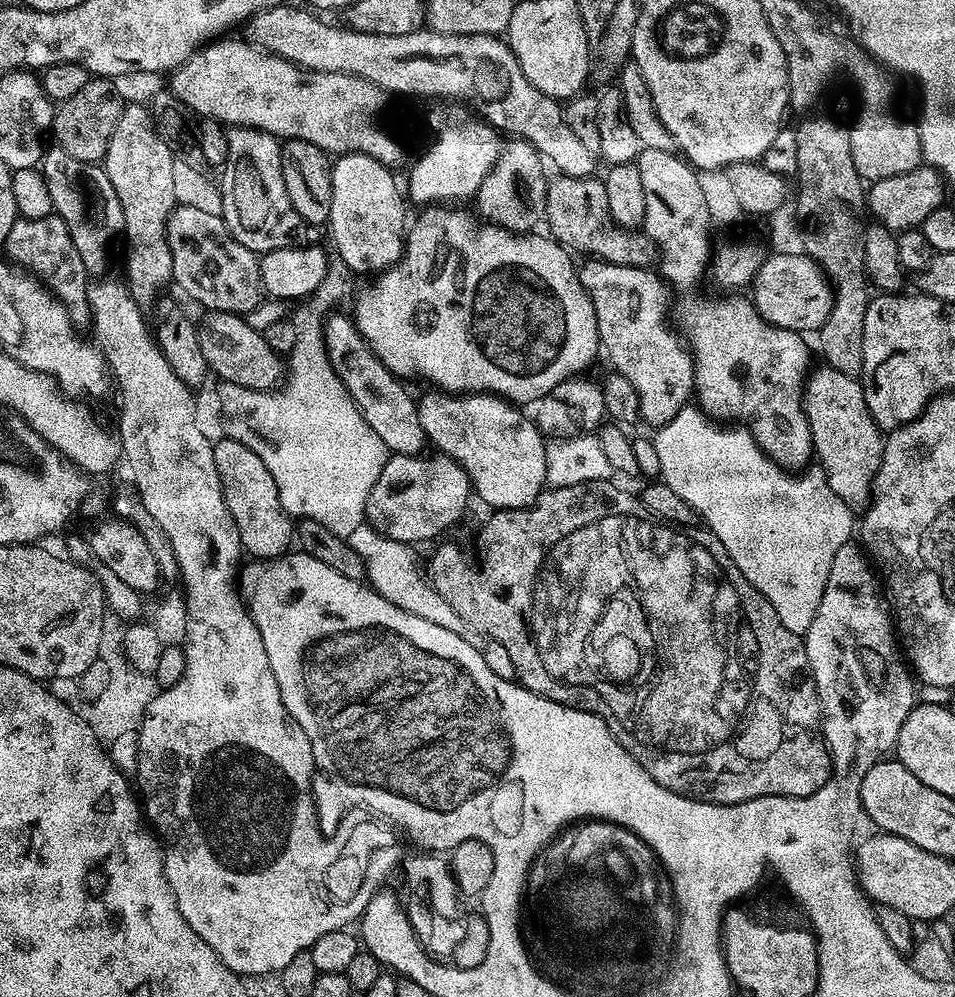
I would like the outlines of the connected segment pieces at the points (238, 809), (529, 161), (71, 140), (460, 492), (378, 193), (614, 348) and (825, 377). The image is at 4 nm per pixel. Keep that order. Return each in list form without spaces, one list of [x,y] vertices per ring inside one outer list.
[[[123,279],[96,280],[88,285],[88,307],[90,309],[90,328],[96,331],[94,343],[104,356],[104,363],[110,369],[111,379],[120,387],[120,416],[128,420],[132,416],[132,408],[180,408],[180,428],[124,428],[118,432],[118,439],[122,449],[123,459],[128,460],[128,468],[132,471],[131,483],[140,493],[146,510],[162,526],[166,538],[170,538],[170,546],[174,546],[174,558],[178,558],[180,567],[179,583],[184,584],[182,597],[188,611],[188,625],[182,647],[186,654],[186,668],[182,678],[174,682],[174,686],[157,691],[148,708],[145,710],[136,740],[136,780],[139,795],[142,797],[142,811],[147,823],[158,833],[164,854],[164,873],[168,879],[170,890],[176,899],[178,910],[182,910],[182,918],[190,922],[190,930],[206,942],[218,954],[218,958],[232,972],[241,978],[249,976],[270,976],[278,974],[284,969],[294,954],[306,952],[311,949],[322,934],[330,934],[339,928],[347,929],[359,921],[361,914],[366,910],[370,898],[381,891],[382,885],[389,879],[385,872],[380,872],[368,854],[366,838],[362,826],[356,822],[354,813],[347,812],[337,824],[337,833],[326,838],[319,832],[316,821],[316,799],[312,797],[312,777],[316,772],[314,754],[310,746],[310,738],[290,718],[286,706],[282,702],[282,694],[278,690],[278,682],[274,682],[274,670],[270,670],[270,658],[266,658],[266,646],[262,646],[262,634],[258,634],[258,626],[254,626],[254,618],[246,607],[238,588],[238,569],[241,567],[242,549],[238,538],[238,526],[234,526],[234,518],[230,518],[230,510],[222,494],[222,482],[218,478],[218,466],[214,466],[213,441],[208,440],[206,433],[200,429],[196,421],[196,400],[193,389],[188,387],[174,370],[170,370],[170,362],[162,354],[155,335],[150,331],[150,324],[144,321],[145,313],[136,305],[132,292]]]
[[[512,138],[503,145],[496,164],[486,174],[474,197],[475,211],[481,221],[505,228],[508,232],[528,234],[541,226],[547,210],[549,174],[544,173],[546,161],[529,140]]]
[[[108,78],[89,79],[88,84],[82,86],[78,94],[74,94],[74,98],[59,101],[55,109],[51,135],[56,135],[55,143],[58,147],[66,150],[66,154],[76,158],[78,162],[100,164],[103,161],[110,142],[110,134],[114,134],[114,126],[118,126],[118,118],[125,106],[125,101],[120,100],[112,84],[115,83]]]
[[[443,454],[424,455],[389,455],[364,507],[367,523],[374,531],[413,546],[419,546],[423,540],[435,541],[440,538],[435,536],[454,527],[468,508],[468,496],[473,495],[472,483],[458,461]]]
[[[361,152],[337,155],[331,165],[332,201],[326,231],[332,235],[335,255],[349,273],[379,274],[391,268],[404,255],[406,243],[406,200],[392,177],[393,169]]]
[[[588,258],[584,262],[585,264],[581,263],[578,268],[580,281],[584,287],[584,293],[594,306],[594,318],[598,322],[598,338],[603,355],[605,352],[609,362],[616,367],[613,369],[619,375],[625,376],[634,386],[640,399],[643,423],[659,426],[670,422],[670,418],[674,418],[678,410],[689,407],[696,383],[694,382],[691,351],[678,332],[678,337],[676,337],[675,330],[668,325],[668,316],[670,320],[669,285],[659,271],[651,267],[635,268],[634,266],[616,265],[614,262],[597,258]]]
[[[821,363],[820,368],[813,367],[804,382],[804,413],[810,426],[812,446],[819,458],[819,467],[823,468],[834,494],[842,498],[849,506],[867,505],[872,492],[872,483],[878,474],[880,456],[884,453],[885,433],[876,424],[866,406],[864,385],[850,374],[842,374],[842,370],[834,370],[828,364]]]

